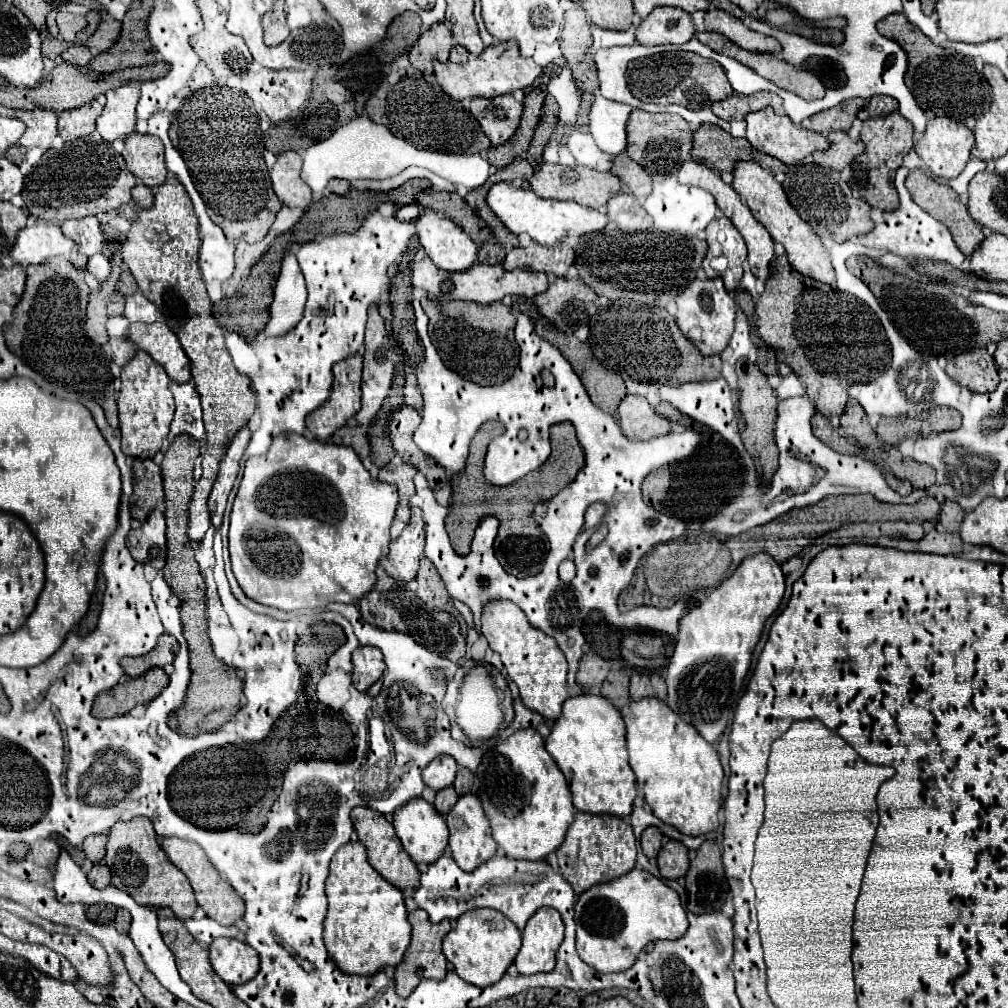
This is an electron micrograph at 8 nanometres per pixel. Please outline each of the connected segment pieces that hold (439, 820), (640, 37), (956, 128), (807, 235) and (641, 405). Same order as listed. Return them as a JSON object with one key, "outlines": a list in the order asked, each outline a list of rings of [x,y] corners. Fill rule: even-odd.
{"outlines":[[[[413,799],[393,815],[393,827],[409,857],[419,863],[435,863],[447,843],[449,829],[445,819],[425,799]]],[[[657,7],[637,27],[637,43],[641,45],[665,45],[687,43],[697,33],[691,15],[683,9]]],[[[935,117],[915,143],[915,153],[935,177],[953,179],[965,169],[973,143],[973,131],[963,123],[949,117]]],[[[741,161],[739,167],[733,171],[733,175],[735,175],[733,189],[745,199],[753,217],[763,223],[763,227],[771,233],[771,237],[775,241],[783,243],[783,247],[787,251],[789,265],[805,277],[811,277],[811,279],[827,283],[827,285],[835,285],[835,269],[831,265],[829,253],[825,251],[819,235],[811,229],[811,225],[805,223],[799,217],[799,213],[791,207],[783,187],[775,181],[773,173],[769,169],[763,169],[755,161]]],[[[627,395],[617,407],[617,419],[627,439],[653,439],[671,429],[671,421],[653,413],[645,397]]]]}

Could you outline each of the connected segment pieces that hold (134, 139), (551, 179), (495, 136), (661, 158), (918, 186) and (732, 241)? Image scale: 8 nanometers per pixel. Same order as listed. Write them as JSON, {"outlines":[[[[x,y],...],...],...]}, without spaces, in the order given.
{"outlines":[[[[133,133],[125,139],[123,159],[127,169],[147,187],[159,187],[167,179],[163,143],[153,135]]],[[[543,163],[541,169],[537,173],[533,173],[529,185],[531,185],[531,191],[543,199],[577,201],[591,209],[599,209],[599,207],[607,205],[607,201],[619,193],[619,179],[613,173],[601,173],[601,171],[579,167],[579,165],[567,167],[567,165]]],[[[501,95],[491,99],[475,97],[471,99],[471,113],[479,121],[491,143],[501,145],[509,141],[519,127],[523,105],[513,95]]],[[[641,109],[633,111],[629,117],[627,135],[629,135],[629,141],[633,141],[633,147],[639,147],[639,159],[633,159],[633,161],[645,167],[649,175],[665,175],[665,173],[677,171],[681,163],[689,159],[691,147],[693,147],[693,131],[689,123],[683,117],[669,115],[669,113],[653,115]]],[[[911,171],[911,173],[909,173],[909,179],[907,179],[907,187],[909,187],[909,193],[911,193],[913,201],[915,201],[923,211],[927,211],[931,217],[937,217],[937,221],[941,221],[941,223],[945,223],[945,225],[949,227],[949,231],[951,231],[951,235],[953,235],[957,247],[961,249],[961,253],[963,253],[965,257],[971,257],[973,251],[977,251],[977,249],[981,247],[981,243],[983,243],[983,239],[985,239],[983,227],[981,227],[975,219],[971,219],[971,215],[967,213],[965,205],[959,201],[959,195],[957,195],[951,187],[937,183],[937,181],[931,179],[929,175],[925,175],[923,171]]],[[[727,217],[713,219],[707,229],[707,255],[703,259],[703,269],[707,279],[721,277],[727,291],[739,283],[743,275],[743,261],[747,259],[747,247],[741,233]]]]}

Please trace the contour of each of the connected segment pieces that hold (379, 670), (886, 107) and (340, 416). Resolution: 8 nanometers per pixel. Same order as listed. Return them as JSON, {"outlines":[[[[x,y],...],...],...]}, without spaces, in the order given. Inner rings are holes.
{"outlines":[[[[357,647],[353,651],[353,687],[367,691],[375,681],[381,679],[385,663],[375,647]]],[[[871,97],[859,111],[859,119],[867,121],[871,117],[885,117],[897,109],[897,101],[893,97]]],[[[353,355],[333,365],[333,389],[325,405],[307,415],[307,429],[321,441],[327,441],[361,407],[361,367],[363,359]]]]}

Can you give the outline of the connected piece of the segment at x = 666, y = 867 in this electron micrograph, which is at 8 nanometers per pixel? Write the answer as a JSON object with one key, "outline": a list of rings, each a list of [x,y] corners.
{"outline":[[[667,841],[657,857],[663,879],[681,879],[689,871],[689,849],[679,841]]]}

